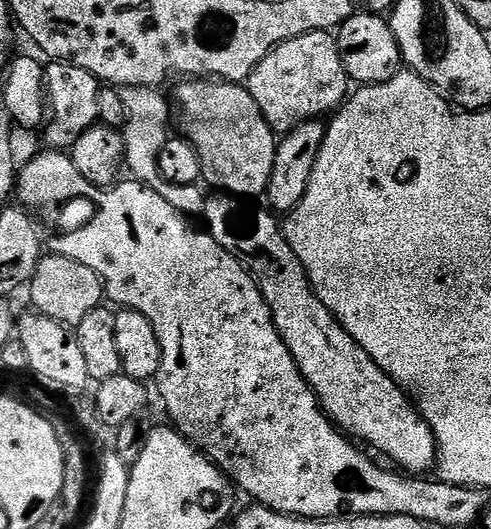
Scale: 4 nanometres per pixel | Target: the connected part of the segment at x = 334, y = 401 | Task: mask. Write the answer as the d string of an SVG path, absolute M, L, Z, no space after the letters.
M210 194L205 200L204 226L208 234L213 235L223 249L227 249L227 253L236 257L253 274L257 288L263 293L271 309L273 323L279 329L291 357L295 357L295 365L309 382L310 389L317 394L322 411L346 436L357 441L366 439L378 456L386 455L391 462L398 463L393 465L402 472L432 472L437 462L437 442L433 430L429 428L429 422L421 415L418 404L410 398L401 384L396 383L383 369L379 369L379 365L375 365L373 358L357 344L355 337L351 337L351 333L347 333L347 329L343 329L337 318L329 312L327 305L319 301L303 269L303 261L295 257L295 249L291 249L278 216L264 206L245 207L245 203L244 198L236 195Z

